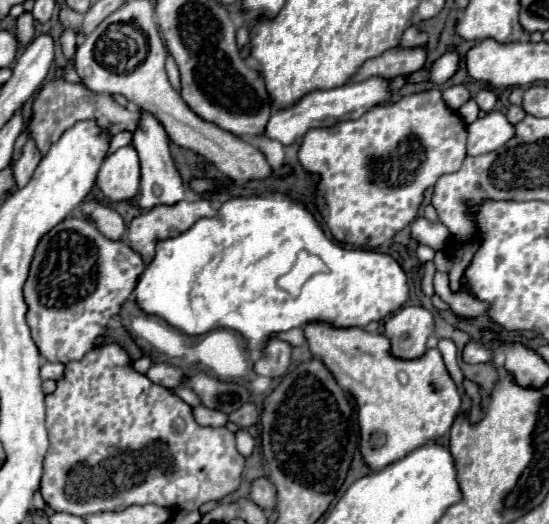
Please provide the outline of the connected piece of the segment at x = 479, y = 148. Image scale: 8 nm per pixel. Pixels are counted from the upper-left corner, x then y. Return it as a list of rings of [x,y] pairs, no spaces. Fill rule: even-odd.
[[[490,111],[484,117],[478,117],[474,123],[466,125],[466,133],[466,153],[482,155],[500,149],[514,135],[514,125],[508,123],[504,113]]]

